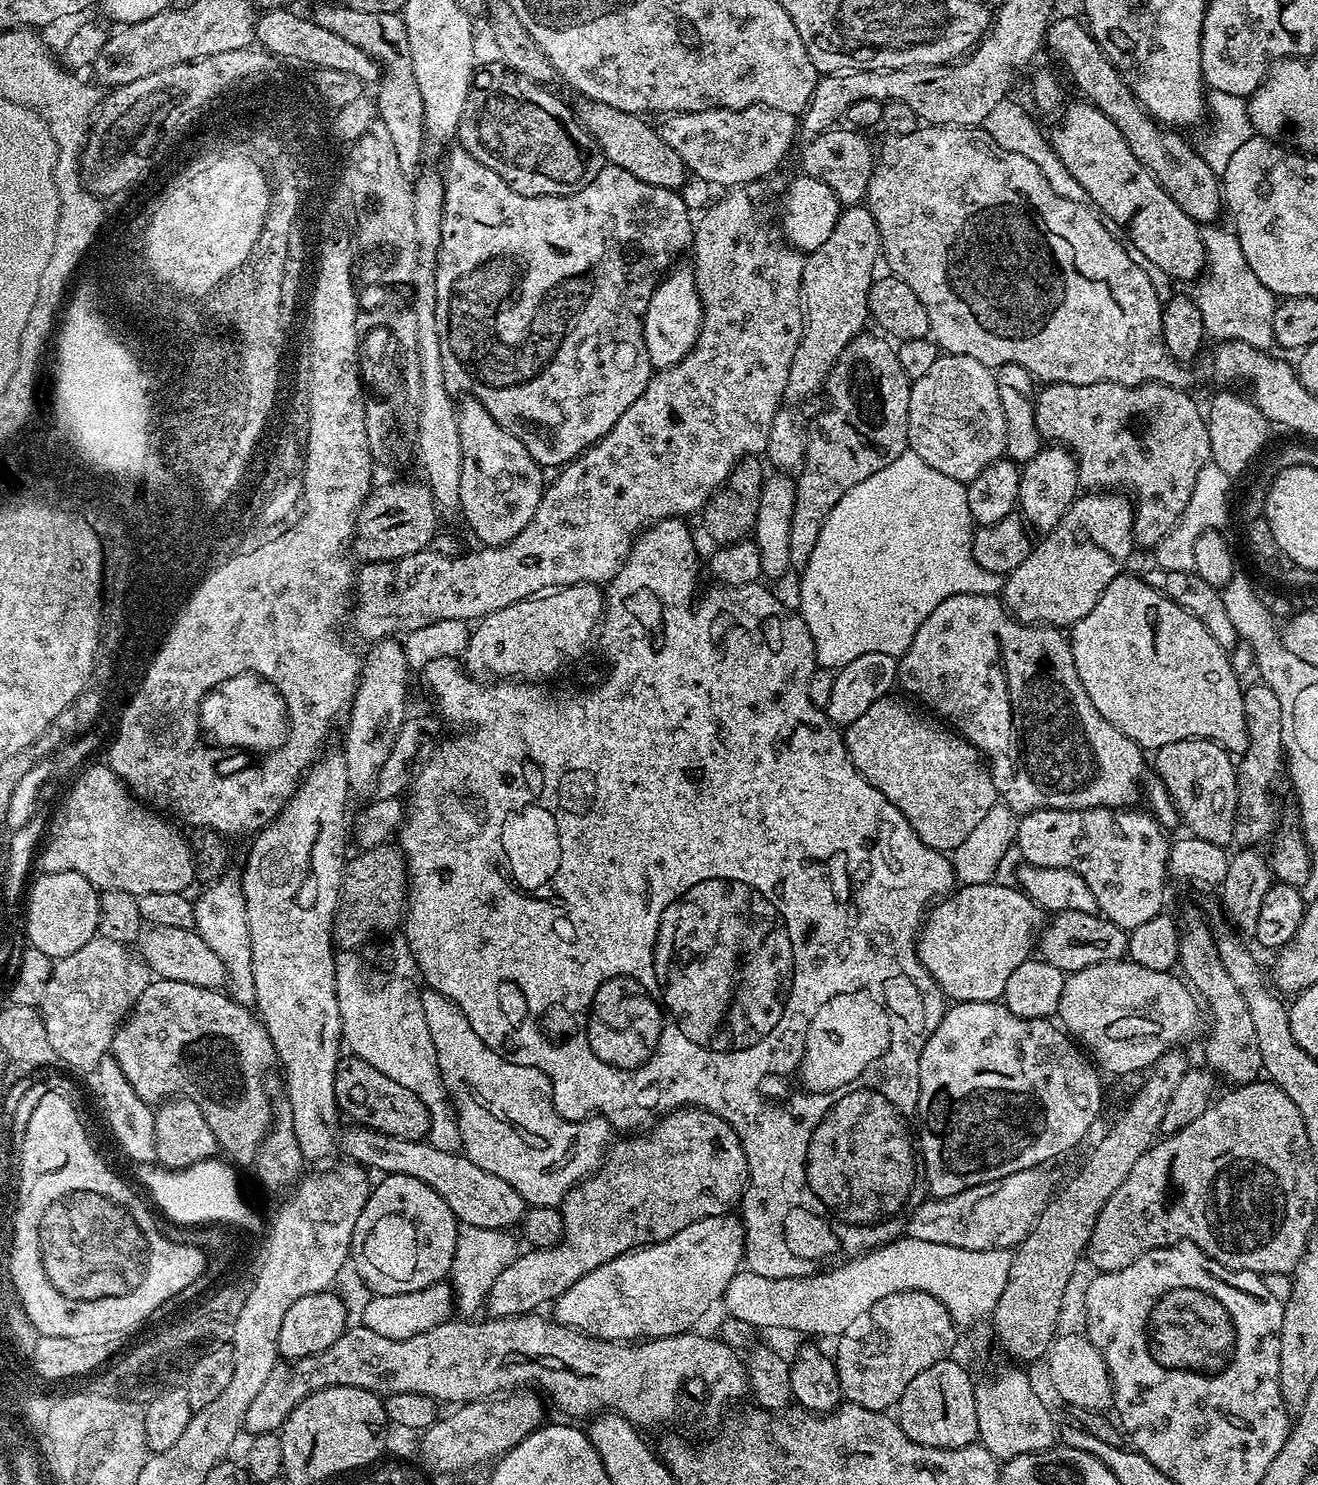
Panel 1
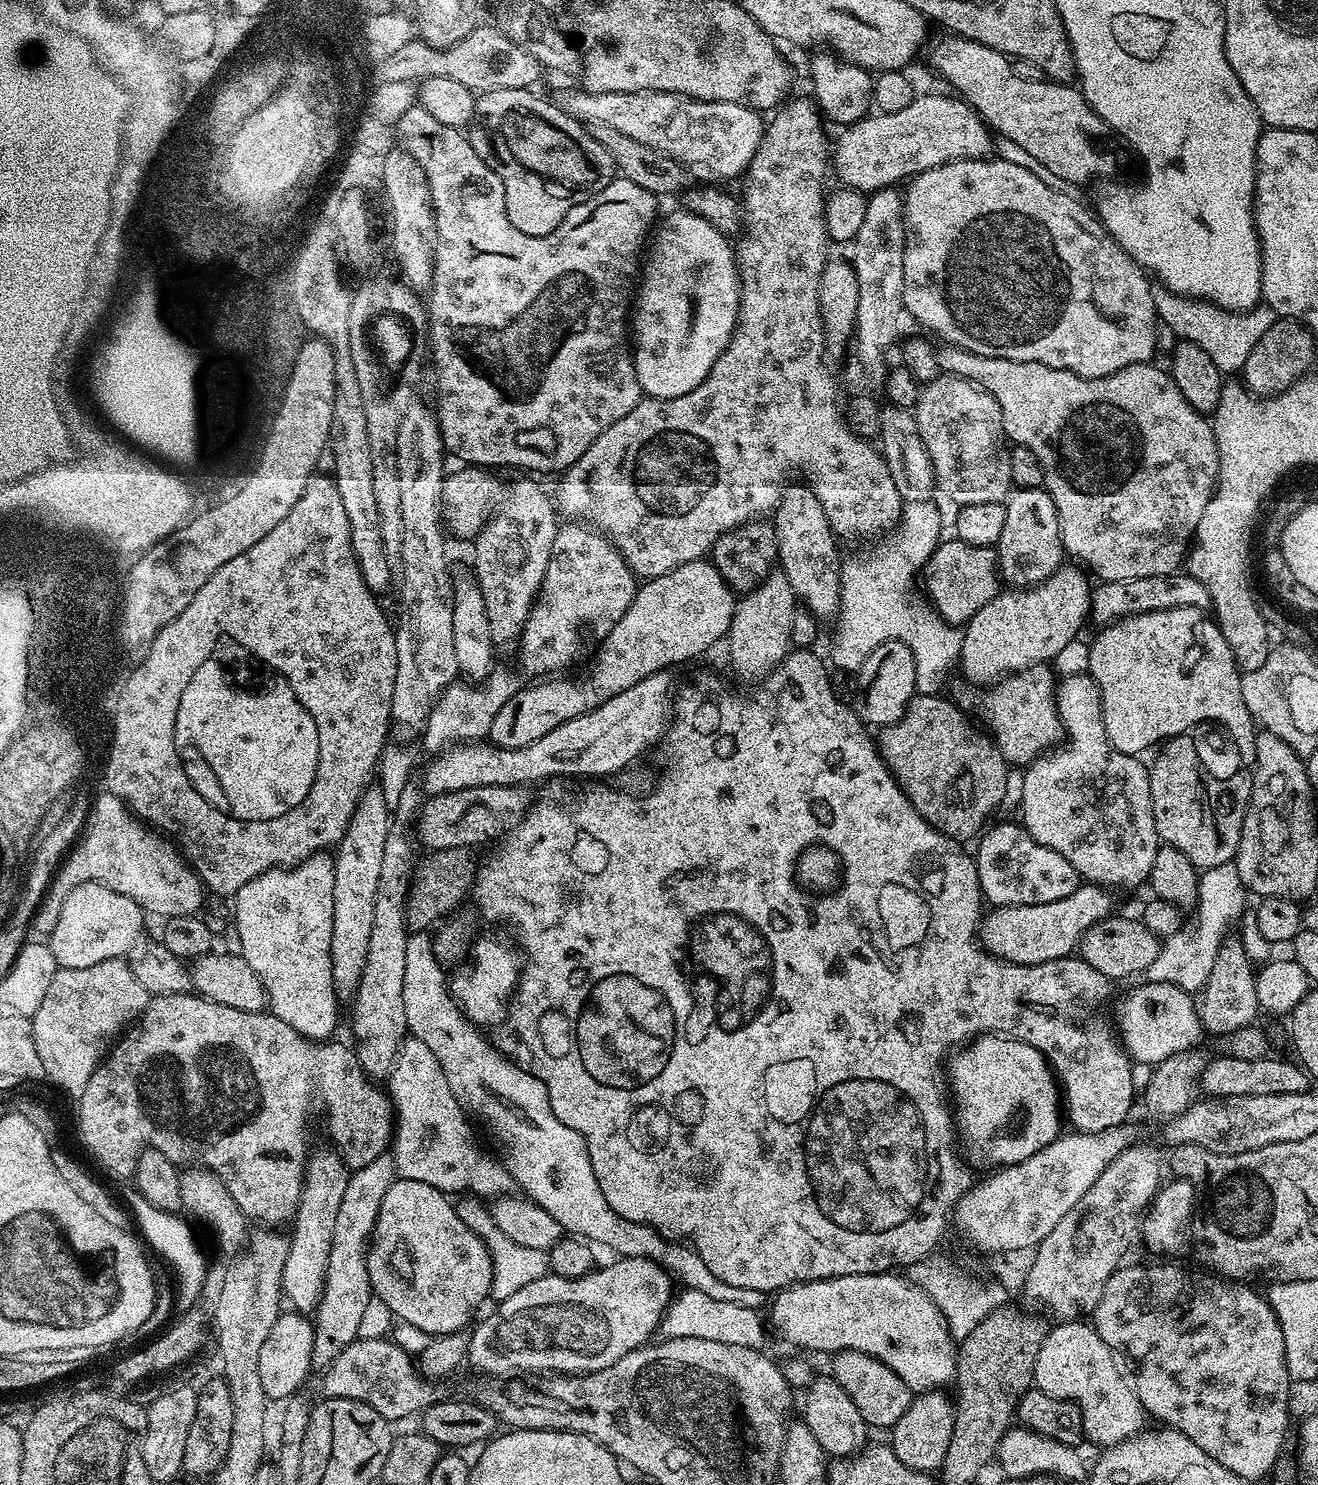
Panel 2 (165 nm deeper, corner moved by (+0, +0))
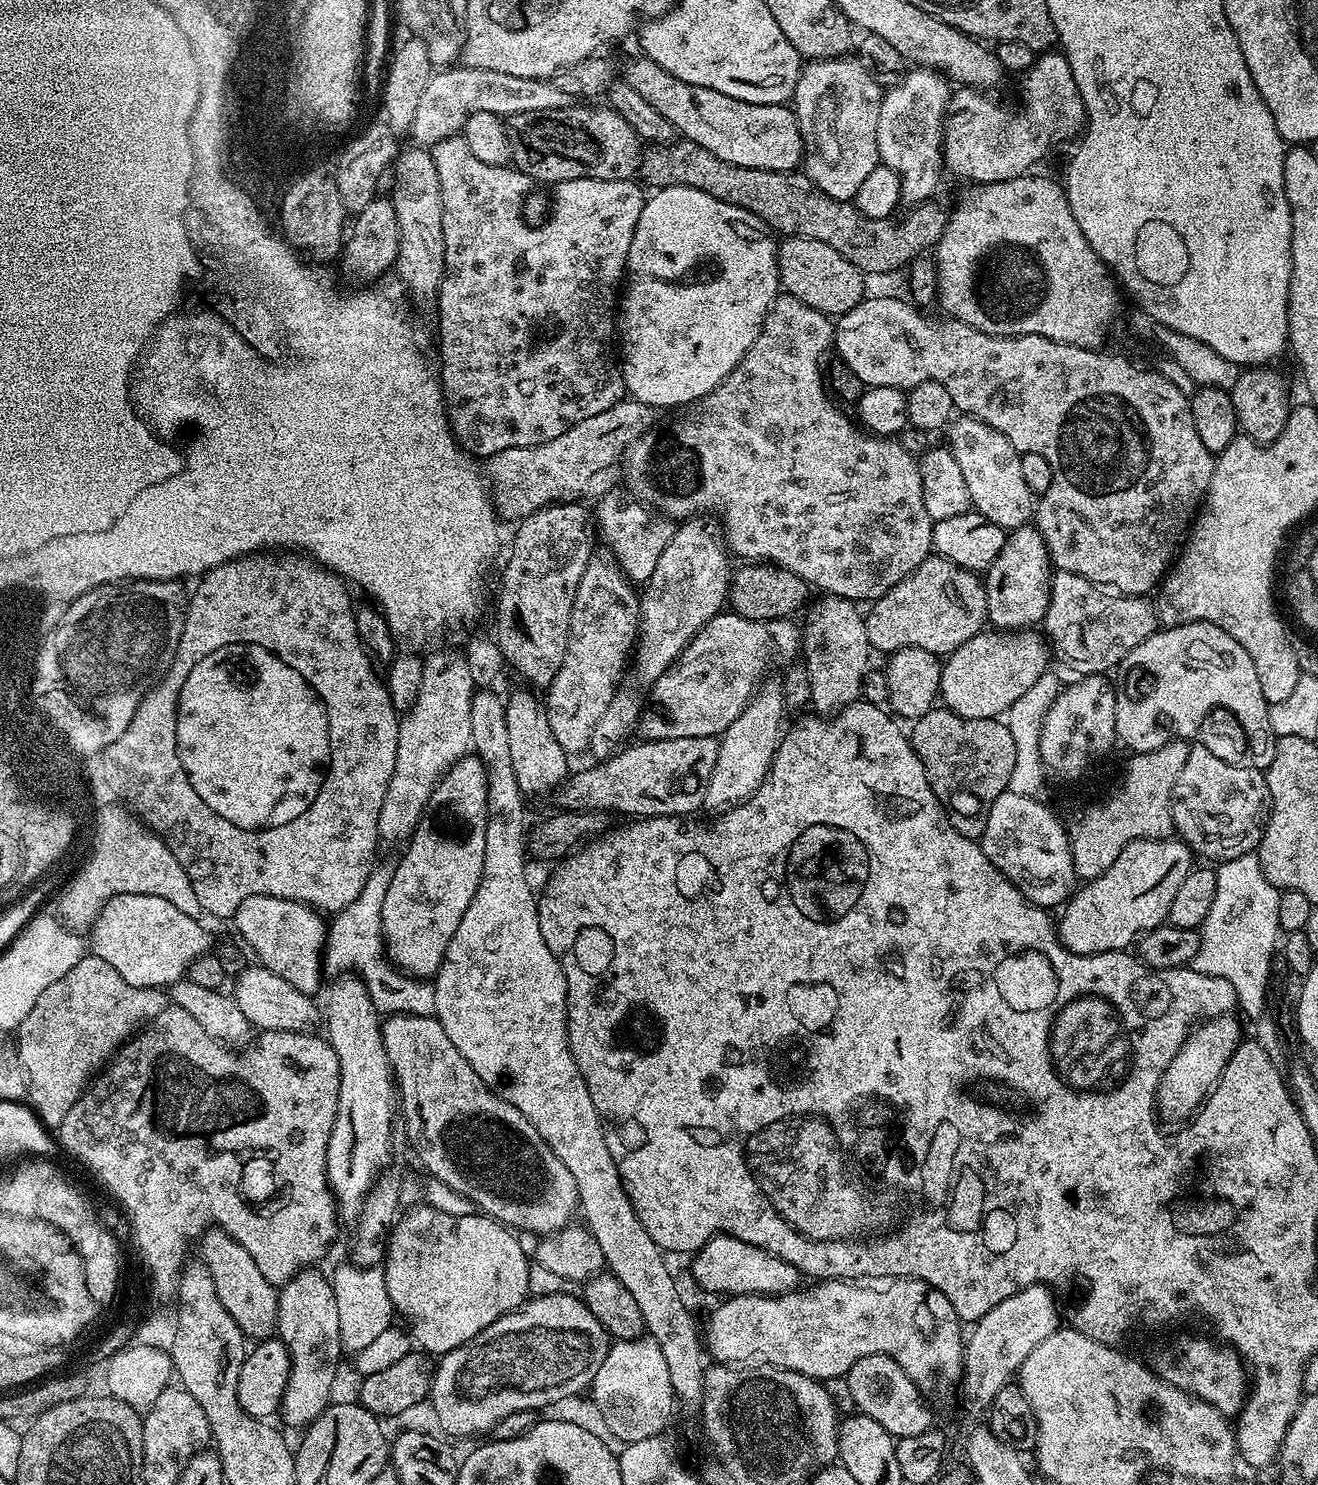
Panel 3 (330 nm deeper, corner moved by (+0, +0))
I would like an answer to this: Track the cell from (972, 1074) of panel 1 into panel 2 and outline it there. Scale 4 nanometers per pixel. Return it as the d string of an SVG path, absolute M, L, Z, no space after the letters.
M1003 1034L977 1036L947 1061L946 1084L954 1105L954 1120L962 1137L962 1148L973 1165L1007 1166L1026 1162L1026 1158L1038 1154L1038 1150L1062 1135L1062 1088L1058 1077L1048 1057L1026 1042Z

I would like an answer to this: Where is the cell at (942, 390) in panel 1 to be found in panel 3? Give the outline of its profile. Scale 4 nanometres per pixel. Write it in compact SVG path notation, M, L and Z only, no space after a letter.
M967 414L959 418L953 419L947 429L947 447L954 454L954 462L958 462L962 470L966 490L970 490L972 508L1005 530L1029 523L1034 516L1034 493L1022 478L1021 453L1017 452L1006 434L998 434L994 426L973 420Z

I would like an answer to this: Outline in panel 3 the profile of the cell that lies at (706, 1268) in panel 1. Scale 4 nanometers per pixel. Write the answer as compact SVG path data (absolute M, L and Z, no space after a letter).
M563 1293L525 1301L516 1310L492 1322L470 1343L441 1355L441 1361L437 1362L433 1371L430 1401L442 1432L449 1437L486 1434L509 1414L541 1410L582 1390L587 1391L611 1343L608 1331L590 1314L583 1299L577 1295Z

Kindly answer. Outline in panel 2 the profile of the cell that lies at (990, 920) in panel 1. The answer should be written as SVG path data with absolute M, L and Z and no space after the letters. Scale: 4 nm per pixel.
M1081 883L1074 894L1066 894L1066 898L1058 898L1058 902L1046 902L1045 904L1019 904L1018 906L996 906L992 913L983 917L978 933L983 945L992 955L1000 960L1009 960L1011 964L1041 964L1051 960L1062 960L1071 957L1079 949L1086 930L1098 922L1107 920L1113 915L1113 893L1098 884Z

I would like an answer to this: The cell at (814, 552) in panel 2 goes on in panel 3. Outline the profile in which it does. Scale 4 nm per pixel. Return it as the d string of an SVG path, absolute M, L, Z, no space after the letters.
M824 594L819 598L821 600L813 599L811 601L810 607L807 609L807 612L809 611L808 621L803 621L802 624L802 663L810 676L811 707L820 714L835 714L853 704L855 700L861 699L860 687L864 676L870 671L870 664L868 664L870 649L862 612L856 609L859 607L853 601L841 596Z

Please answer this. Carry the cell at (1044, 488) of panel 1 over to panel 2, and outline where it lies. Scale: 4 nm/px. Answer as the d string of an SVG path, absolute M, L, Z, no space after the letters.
M1016 488L1004 504L1006 523L1002 538L994 545L1000 558L1000 575L1012 588L1033 588L1050 578L1066 560L1058 510L1047 488Z

